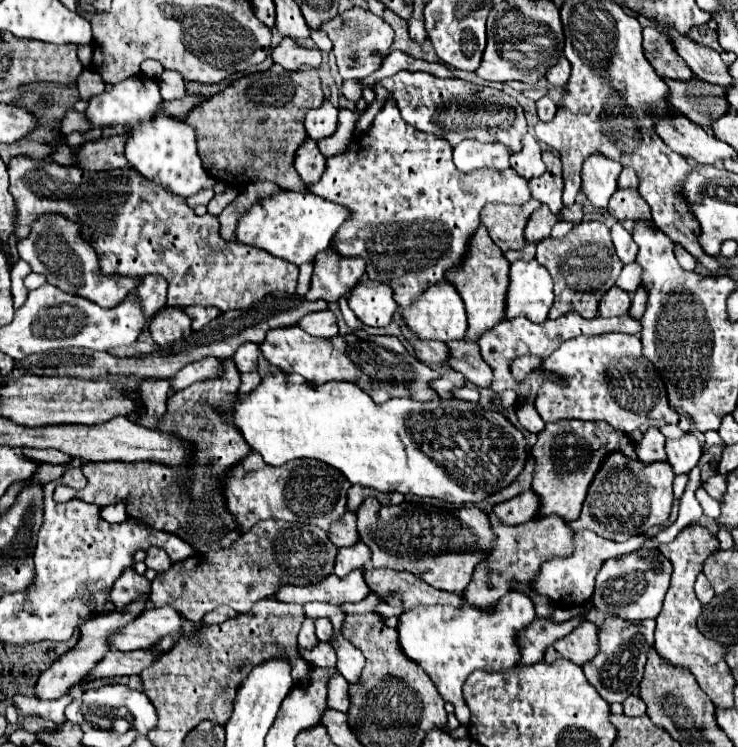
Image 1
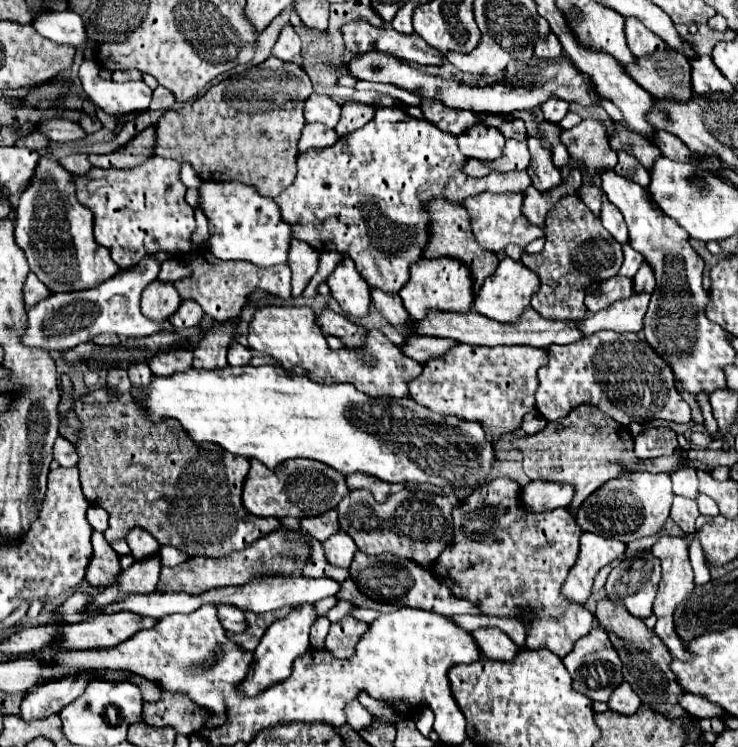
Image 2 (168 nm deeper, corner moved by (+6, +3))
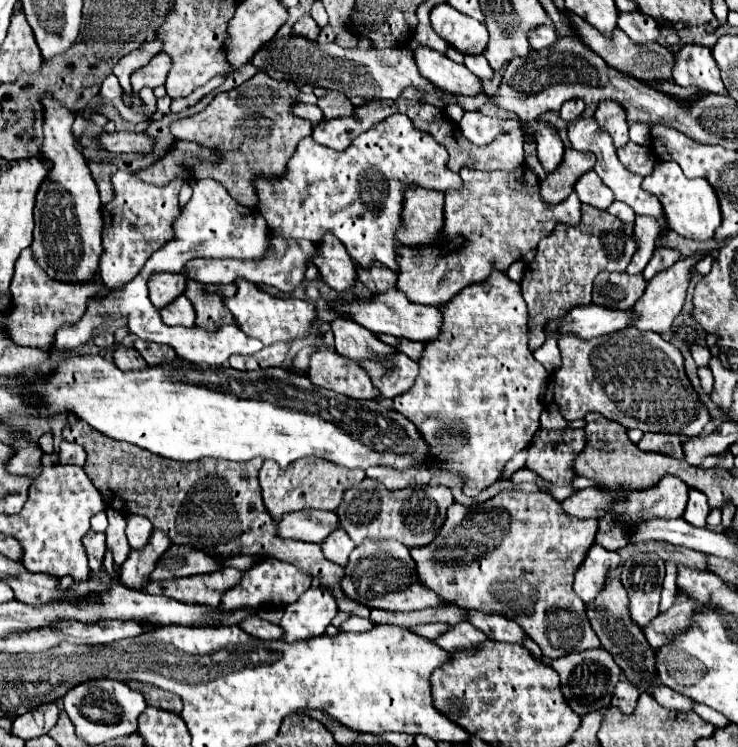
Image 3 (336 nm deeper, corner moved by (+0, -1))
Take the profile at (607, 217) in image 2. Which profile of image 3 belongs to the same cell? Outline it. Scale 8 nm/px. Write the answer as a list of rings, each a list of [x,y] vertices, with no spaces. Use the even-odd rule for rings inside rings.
[[[613,201],[613,203],[609,205],[607,213],[615,215],[619,221],[623,221],[623,223],[627,223],[627,225],[631,225],[631,223],[635,221],[635,213],[633,213],[633,209],[627,207],[627,205],[621,203],[621,201]]]

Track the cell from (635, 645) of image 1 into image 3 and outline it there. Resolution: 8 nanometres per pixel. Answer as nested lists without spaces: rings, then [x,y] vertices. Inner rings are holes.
[[[587,649],[581,653],[569,653],[557,661],[549,661],[553,669],[561,675],[561,691],[565,691],[565,697],[569,699],[569,705],[579,715],[585,715],[589,711],[595,711],[597,707],[605,707],[611,703],[615,685],[621,679],[621,669],[613,661],[611,653],[605,649]]]

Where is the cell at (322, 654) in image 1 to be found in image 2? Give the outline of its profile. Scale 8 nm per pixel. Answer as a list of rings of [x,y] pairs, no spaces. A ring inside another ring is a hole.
[[[305,603],[305,605],[295,607],[283,619],[271,623],[271,627],[265,631],[265,635],[261,637],[261,643],[255,649],[255,661],[251,665],[247,679],[239,685],[239,693],[247,695],[247,697],[257,697],[259,693],[269,689],[271,685],[287,679],[287,675],[291,675],[293,661],[309,649],[309,629],[317,619],[319,619],[319,615],[317,615],[315,607]]]

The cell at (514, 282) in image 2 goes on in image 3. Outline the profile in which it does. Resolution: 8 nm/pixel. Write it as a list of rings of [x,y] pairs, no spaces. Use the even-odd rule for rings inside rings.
[[[493,271],[485,283],[465,287],[465,291],[441,309],[445,311],[445,335],[427,343],[413,387],[393,399],[393,409],[409,415],[409,419],[417,423],[417,429],[425,435],[431,447],[429,461],[435,467],[463,475],[467,479],[463,487],[465,495],[475,497],[481,489],[501,477],[505,465],[517,451],[531,443],[539,429],[549,373],[529,351],[527,305],[519,283],[511,281],[505,273]]]

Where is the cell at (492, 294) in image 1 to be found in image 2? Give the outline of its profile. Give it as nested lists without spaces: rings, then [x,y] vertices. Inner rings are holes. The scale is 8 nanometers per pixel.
[[[431,199],[431,203],[427,203],[427,213],[431,215],[431,243],[427,243],[427,251],[423,251],[423,257],[455,257],[461,259],[465,265],[471,267],[471,275],[473,275],[473,289],[479,291],[483,279],[487,275],[491,275],[495,271],[495,267],[499,265],[499,257],[491,251],[485,251],[477,245],[471,225],[469,225],[469,215],[463,209],[463,205],[455,205],[455,203],[447,203],[447,199]]]

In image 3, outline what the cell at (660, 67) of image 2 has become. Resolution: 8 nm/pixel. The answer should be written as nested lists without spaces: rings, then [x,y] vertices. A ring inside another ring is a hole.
[[[573,15],[573,23],[577,25],[577,33],[581,35],[581,39],[597,53],[605,59],[605,63],[609,67],[615,67],[617,71],[631,75],[635,79],[647,81],[647,83],[655,83],[655,81],[671,81],[671,73],[673,73],[673,65],[675,65],[675,53],[669,47],[663,47],[659,43],[643,43],[643,45],[635,45],[621,29],[617,29],[613,33],[613,39],[605,39],[595,27],[589,27],[589,23],[585,23],[583,19],[577,19],[577,15]]]

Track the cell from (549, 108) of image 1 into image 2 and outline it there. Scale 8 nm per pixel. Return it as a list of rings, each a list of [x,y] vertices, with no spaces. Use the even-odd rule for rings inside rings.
[[[551,97],[549,101],[545,101],[545,103],[541,105],[541,111],[543,111],[543,117],[545,117],[547,121],[557,123],[557,121],[561,121],[561,119],[567,115],[567,111],[569,111],[569,103],[563,101],[563,99]]]

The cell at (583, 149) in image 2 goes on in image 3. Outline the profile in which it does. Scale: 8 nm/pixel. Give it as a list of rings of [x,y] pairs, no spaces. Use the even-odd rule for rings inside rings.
[[[599,103],[593,119],[597,121],[601,131],[611,135],[615,149],[621,149],[629,143],[629,127],[625,123],[625,113],[621,111],[619,103]]]

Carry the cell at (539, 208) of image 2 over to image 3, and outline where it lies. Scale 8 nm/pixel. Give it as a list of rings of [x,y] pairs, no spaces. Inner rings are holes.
[[[567,149],[561,167],[553,171],[553,175],[547,175],[545,181],[541,181],[539,185],[541,199],[547,205],[557,205],[565,201],[571,195],[577,179],[591,169],[593,169],[593,155],[581,153],[575,149]]]

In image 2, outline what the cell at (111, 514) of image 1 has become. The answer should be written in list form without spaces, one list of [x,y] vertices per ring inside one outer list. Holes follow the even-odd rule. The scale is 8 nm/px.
[[[89,507],[87,511],[87,521],[95,531],[105,531],[107,523],[109,523],[109,515],[107,511],[103,511],[101,507]]]

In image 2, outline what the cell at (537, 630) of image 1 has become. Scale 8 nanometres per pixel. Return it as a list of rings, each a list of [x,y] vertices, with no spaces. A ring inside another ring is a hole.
[[[497,627],[475,629],[471,635],[475,635],[475,643],[479,643],[479,651],[483,651],[483,657],[487,659],[511,661],[519,653],[519,647]]]

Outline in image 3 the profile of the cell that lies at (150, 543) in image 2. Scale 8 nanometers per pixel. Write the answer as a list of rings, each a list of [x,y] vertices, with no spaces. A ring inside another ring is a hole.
[[[127,515],[127,539],[131,549],[143,549],[149,543],[153,525],[149,523],[149,519],[141,517],[141,515]]]

